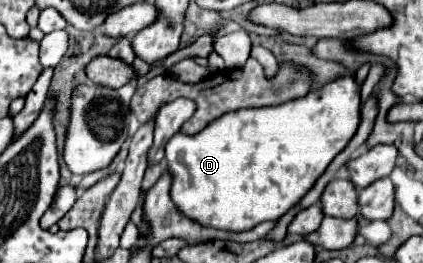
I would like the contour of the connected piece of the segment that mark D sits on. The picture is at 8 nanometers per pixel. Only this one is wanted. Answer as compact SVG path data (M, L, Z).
M341 77L323 89L311 91L303 99L287 101L275 107L237 109L235 113L217 117L197 135L177 133L165 145L167 171L173 179L171 199L175 207L191 221L223 231L249 231L263 221L283 217L303 199L341 149L347 147L359 127L359 109L361 97L355 79Z

